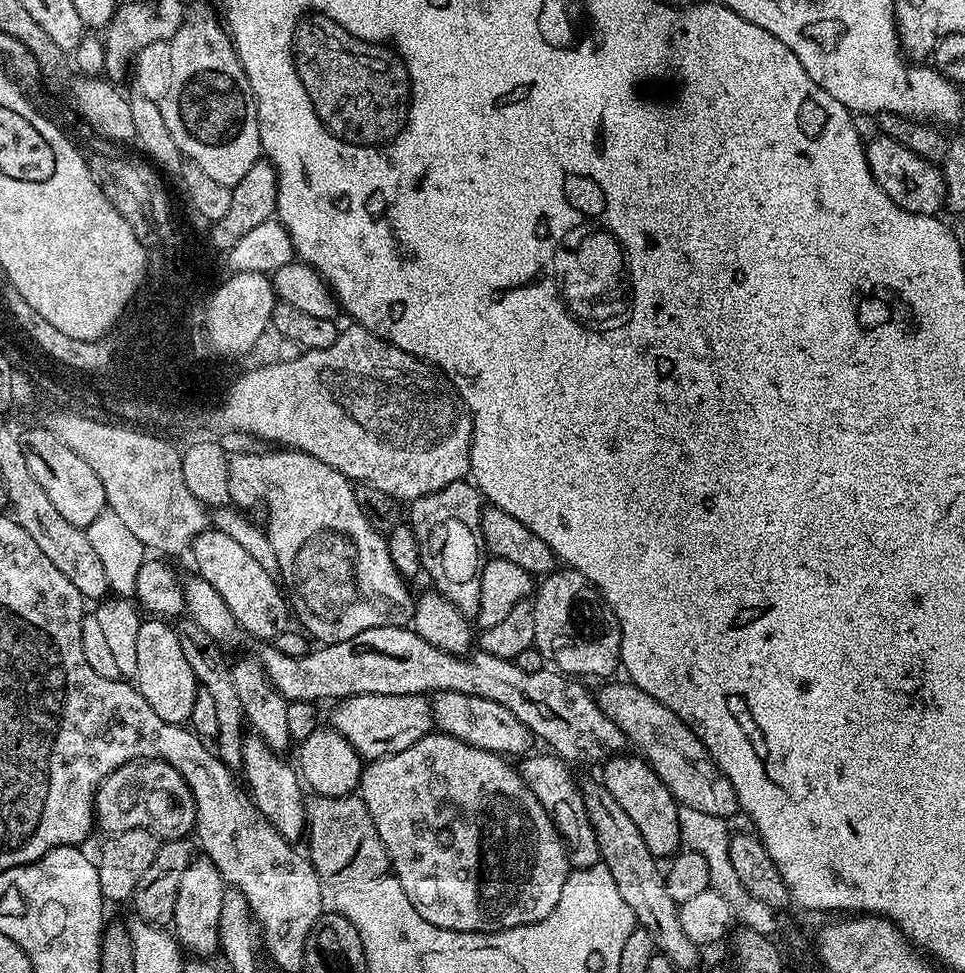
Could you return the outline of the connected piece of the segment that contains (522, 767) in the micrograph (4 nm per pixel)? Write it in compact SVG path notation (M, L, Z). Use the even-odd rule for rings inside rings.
M555 754L536 755L525 755L519 761L518 771L526 782L526 786L530 786L530 790L538 798L538 802L542 802L546 814L552 818L552 825L556 827L556 832L564 841L564 848L568 852L569 865L577 869L589 868L601 863L598 838L590 826L590 818L586 814L586 806L578 787L577 777L572 777L573 769Z

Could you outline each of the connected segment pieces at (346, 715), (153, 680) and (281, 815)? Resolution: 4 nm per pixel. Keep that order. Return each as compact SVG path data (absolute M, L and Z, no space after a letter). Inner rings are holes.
M358 694L348 696L345 700L337 700L331 705L332 720L330 727L334 729L360 756L361 761L377 760L383 756L394 754L398 750L406 750L406 746L414 746L422 737L433 731L432 706L423 695L410 694Z
M160 618L145 619L138 626L138 670L134 686L150 702L150 710L162 718L162 722L184 724L194 710L194 694L198 687L194 671L186 662L179 645L179 634L171 623Z
M245 735L240 765L242 773L244 772L244 780L248 783L248 786L246 785L247 795L255 804L260 816L276 829L276 833L281 838L289 842L296 842L299 836L301 839L305 835L308 822L308 815L304 813L305 789L302 787L297 769L293 765L291 768L283 760L284 758L281 753L272 749L261 736Z

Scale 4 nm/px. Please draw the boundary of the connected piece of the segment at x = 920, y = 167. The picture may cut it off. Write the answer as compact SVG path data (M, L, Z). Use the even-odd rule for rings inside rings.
M878 134L867 141L864 153L872 171L872 177L898 206L923 216L935 216L941 211L939 208L945 207L944 174L933 161L914 154L914 150L902 146L902 142L883 134Z

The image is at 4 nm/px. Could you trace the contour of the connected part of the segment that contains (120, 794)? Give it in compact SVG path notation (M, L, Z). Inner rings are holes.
M141 758L114 769L96 790L95 812L96 824L104 834L147 828L164 838L184 838L196 827L196 799L192 797L186 781L180 777L180 772L174 770L174 766L170 766L165 760Z

